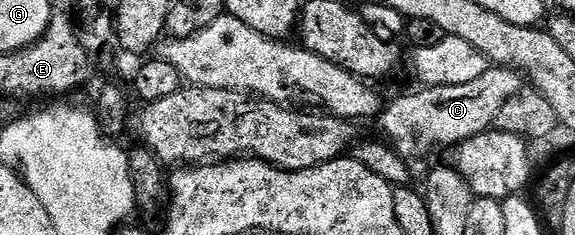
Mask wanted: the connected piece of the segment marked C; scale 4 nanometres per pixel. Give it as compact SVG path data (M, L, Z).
M497 65L482 72L478 80L470 80L470 84L420 88L417 94L396 98L381 109L378 123L385 134L381 135L401 158L420 158L430 153L435 146L450 148L493 129L498 112L502 112L502 104L520 93L521 89L520 71Z

